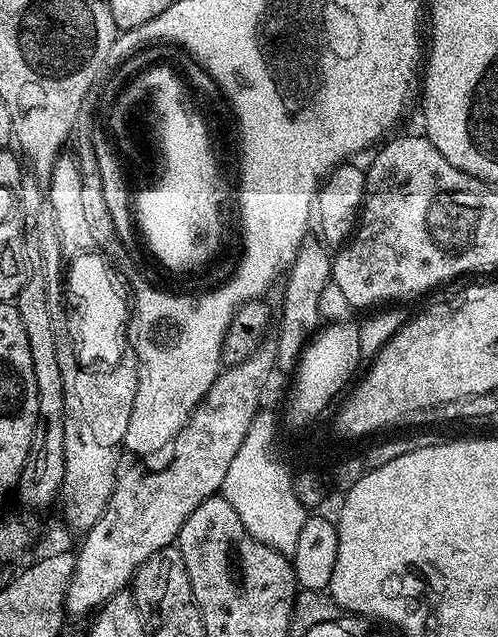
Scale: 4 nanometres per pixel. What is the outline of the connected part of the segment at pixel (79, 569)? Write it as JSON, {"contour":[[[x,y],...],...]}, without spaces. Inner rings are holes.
{"contour":[[[263,342],[243,363],[226,367],[219,374],[212,389],[208,389],[206,396],[198,402],[198,408],[190,414],[190,420],[180,429],[180,433],[176,433],[176,437],[167,447],[145,456],[135,467],[128,468],[126,472],[123,470],[115,478],[114,492],[104,513],[100,513],[100,521],[96,521],[96,525],[92,525],[92,529],[81,536],[82,544],[74,555],[74,572],[66,594],[67,616],[93,616],[113,595],[127,590],[144,561],[148,561],[157,550],[171,546],[177,540],[192,509],[221,492],[228,465],[232,465],[232,457],[236,457],[248,433],[248,425],[252,425],[254,416],[258,414],[262,390],[265,389],[270,374],[275,374],[275,371],[275,344]]]}

